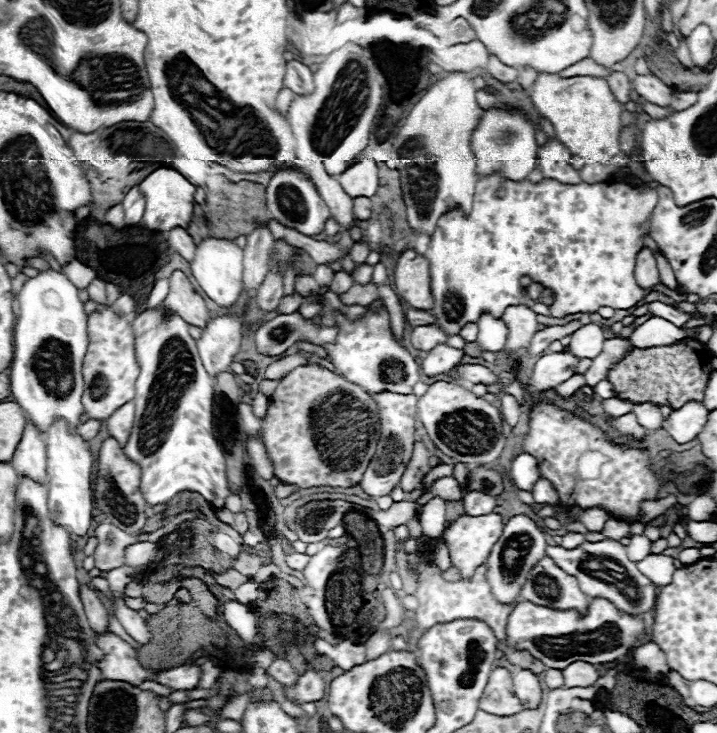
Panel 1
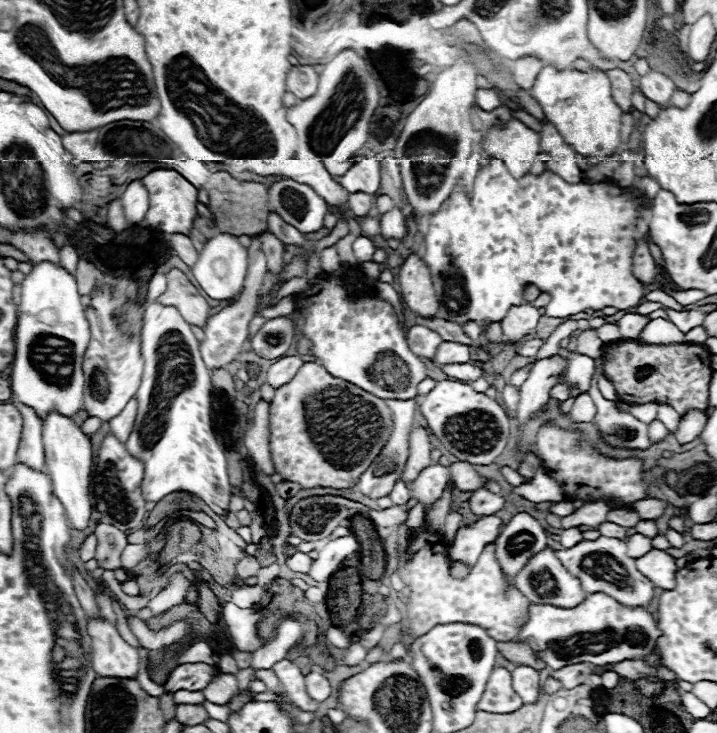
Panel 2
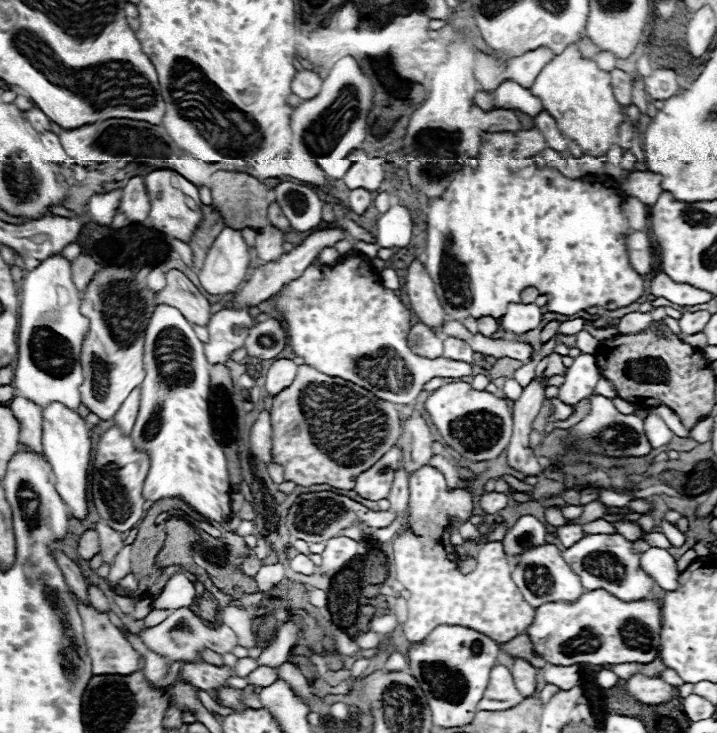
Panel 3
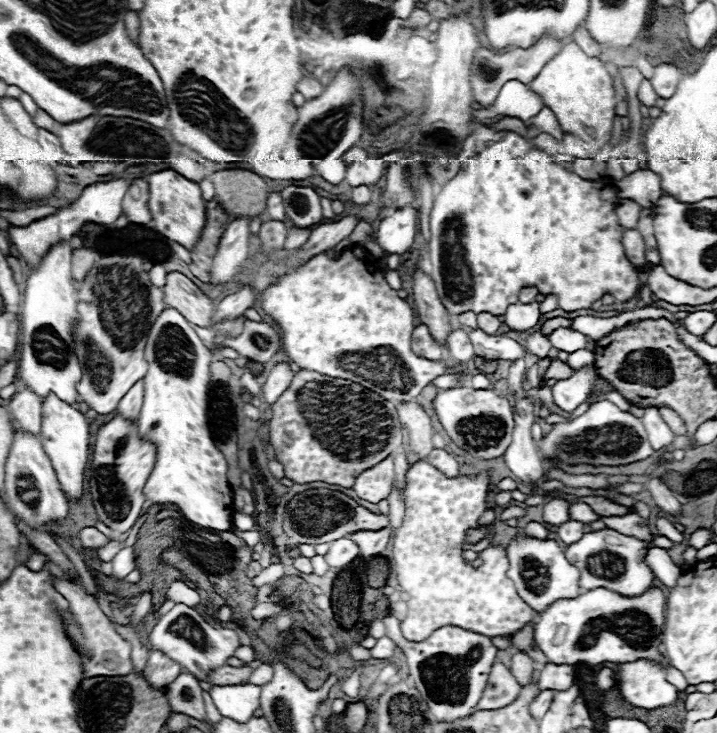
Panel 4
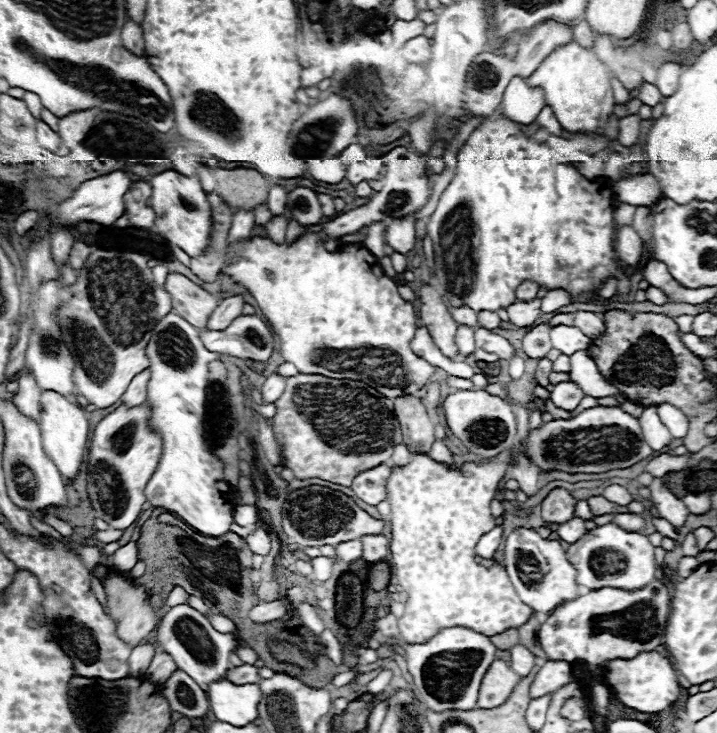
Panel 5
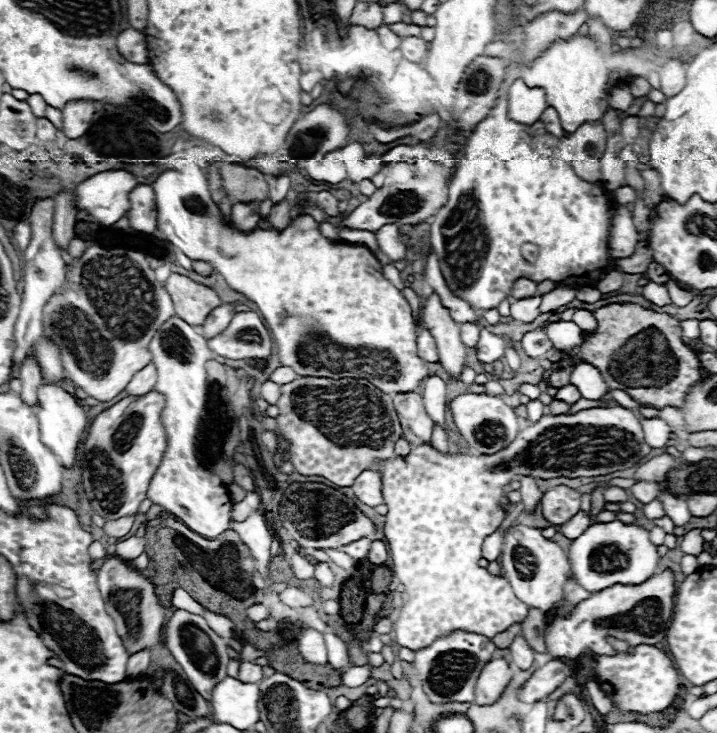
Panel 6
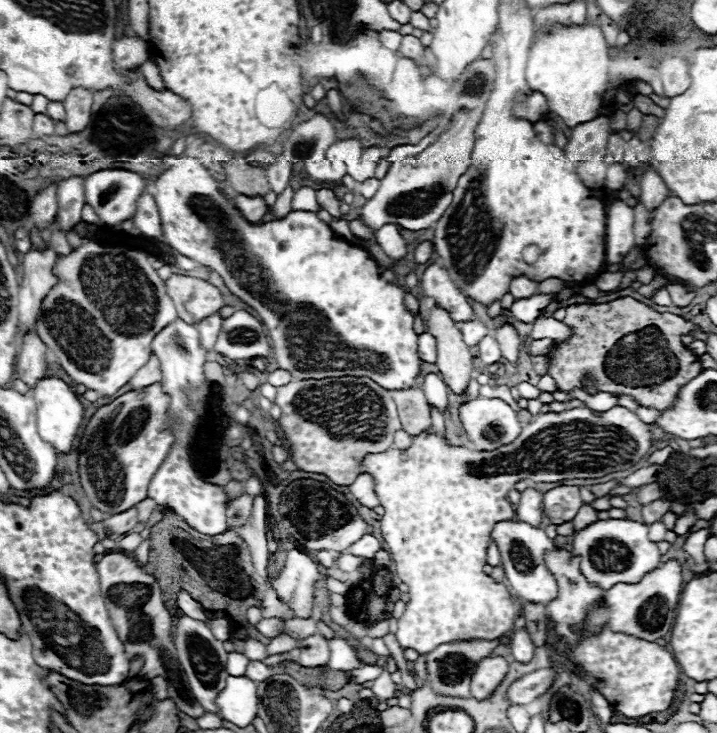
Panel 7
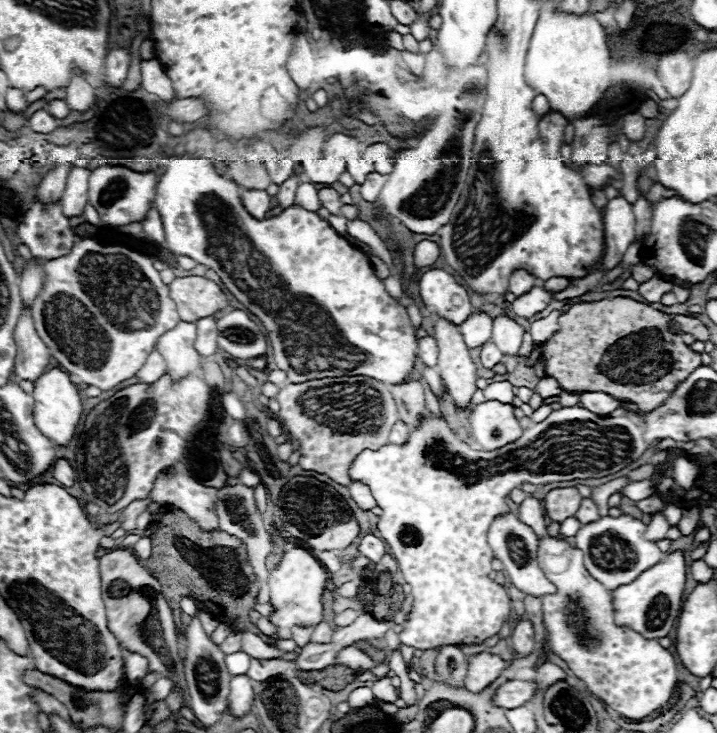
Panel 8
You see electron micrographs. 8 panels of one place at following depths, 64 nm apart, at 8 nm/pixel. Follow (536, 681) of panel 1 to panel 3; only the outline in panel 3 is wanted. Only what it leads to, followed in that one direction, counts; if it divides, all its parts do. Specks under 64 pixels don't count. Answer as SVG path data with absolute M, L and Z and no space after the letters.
M514 660L512 676L514 676L516 688L520 690L522 696L530 696L534 692L538 670L532 664L528 664L528 660Z

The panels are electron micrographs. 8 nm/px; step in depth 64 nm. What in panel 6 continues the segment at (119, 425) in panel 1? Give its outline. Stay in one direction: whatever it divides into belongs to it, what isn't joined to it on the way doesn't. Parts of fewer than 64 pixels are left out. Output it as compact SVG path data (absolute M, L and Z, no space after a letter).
M150 362L150 364L144 366L140 372L136 372L136 376L130 380L126 392L128 392L128 394L134 394L134 396L142 396L142 394L146 394L148 390L152 390L152 386L156 384L156 378L158 378L156 366L154 366L154 362Z

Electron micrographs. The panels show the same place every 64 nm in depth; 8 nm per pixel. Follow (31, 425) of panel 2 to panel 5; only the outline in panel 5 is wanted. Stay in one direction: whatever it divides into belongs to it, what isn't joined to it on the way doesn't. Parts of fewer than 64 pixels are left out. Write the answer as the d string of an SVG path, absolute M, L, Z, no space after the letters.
M22 372L22 376L18 376L18 382L20 382L20 388L14 396L14 404L24 414L38 420L38 414L40 414L40 388L36 388L36 378L30 372Z

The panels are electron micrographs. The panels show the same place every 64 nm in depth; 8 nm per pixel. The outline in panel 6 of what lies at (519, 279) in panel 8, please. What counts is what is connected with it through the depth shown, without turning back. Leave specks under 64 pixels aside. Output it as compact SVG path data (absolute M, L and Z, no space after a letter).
M528 278L516 280L516 284L512 286L512 296L514 298L530 298L530 296L536 296L536 282L532 282Z

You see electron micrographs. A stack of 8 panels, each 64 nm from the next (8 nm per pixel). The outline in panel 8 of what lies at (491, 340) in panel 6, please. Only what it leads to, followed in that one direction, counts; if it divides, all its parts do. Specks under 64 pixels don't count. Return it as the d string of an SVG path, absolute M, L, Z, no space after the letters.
M486 342L486 344L482 346L482 352L480 352L480 362L482 362L484 368L492 370L496 364L500 364L502 356L504 356L504 354L502 354L492 342Z

